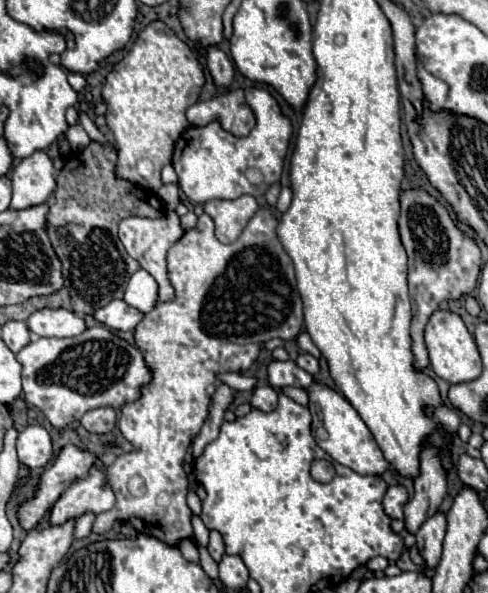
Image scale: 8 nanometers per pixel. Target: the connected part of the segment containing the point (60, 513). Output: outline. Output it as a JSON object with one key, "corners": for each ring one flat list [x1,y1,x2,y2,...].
{"corners":[[98,457,90,467,88,475,84,479,74,481,60,495,60,499,56,501,50,513,50,523,60,525,70,517,80,517,86,511,104,513,112,509,114,503,116,503,116,495,106,481,106,465]]}

